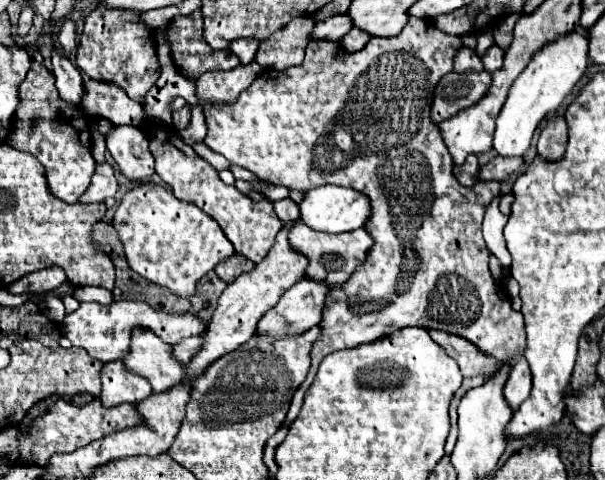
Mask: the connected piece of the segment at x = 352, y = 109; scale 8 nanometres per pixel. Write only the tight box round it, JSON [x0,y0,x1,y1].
[203,17,525,425]

